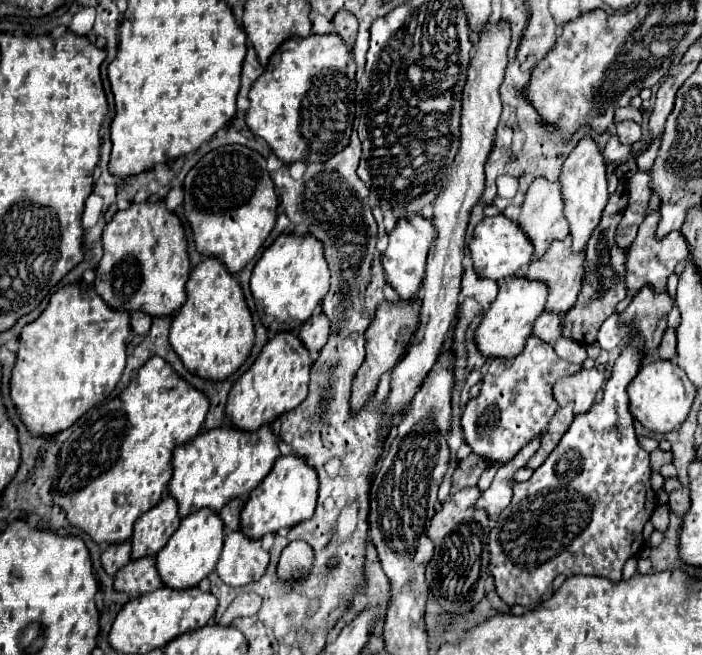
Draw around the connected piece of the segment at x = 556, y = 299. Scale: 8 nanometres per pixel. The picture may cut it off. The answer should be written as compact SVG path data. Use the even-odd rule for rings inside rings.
M567 236L565 240L555 240L543 258L529 264L525 276L531 280L543 280L549 286L549 300L545 306L547 310L565 314L575 304L581 292L581 284L583 284L583 272L585 272L583 262L585 262L585 250L571 252L571 236Z

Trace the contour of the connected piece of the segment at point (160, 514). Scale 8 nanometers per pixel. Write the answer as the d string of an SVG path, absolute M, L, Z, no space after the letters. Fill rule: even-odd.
M165 496L157 506L147 510L135 522L135 532L131 536L131 558L141 558L143 554L157 554L167 544L171 534L179 528L179 522L181 516L177 510L177 500L173 496Z

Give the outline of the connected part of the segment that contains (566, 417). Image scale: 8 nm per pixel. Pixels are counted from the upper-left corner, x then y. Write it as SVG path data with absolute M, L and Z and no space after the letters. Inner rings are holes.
M565 406L565 408L559 408L559 410L555 412L555 416L551 418L551 422L549 422L549 426L547 426L543 438L541 438L541 448L539 448L537 454L527 462L527 466L529 466L531 470L537 470L537 468L545 462L545 458L553 452L553 448L559 444L559 440L563 438L563 434L569 430L573 418L575 418L573 406Z

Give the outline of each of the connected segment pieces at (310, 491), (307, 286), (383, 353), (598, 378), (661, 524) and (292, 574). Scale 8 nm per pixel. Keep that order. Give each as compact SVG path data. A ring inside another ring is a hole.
M279 456L269 476L261 482L263 492L251 492L249 500L241 512L241 530L249 538L263 538L269 532L281 528L291 528L299 522L309 520L317 506L317 472L299 456Z
M281 234L257 260L251 276L251 292L255 304L283 322L283 328L297 330L323 300L329 290L329 268L323 252L323 242L311 234L293 236Z
M421 300L401 302L401 304L387 302L377 308L375 320L371 322L371 326L367 328L367 334L365 334L365 350L367 350L365 362L357 370L357 376L353 380L353 394L351 394L353 410L359 410L367 402L367 398L375 392L381 374L391 370L403 356L403 350L405 350L407 342L411 340L411 334L415 332L415 322L419 320L419 306L421 306Z
M583 368L579 374L571 378L563 378L553 386L555 400L559 406L565 406L567 402L575 404L575 414L585 414L597 396L597 392L605 386L605 368Z
M659 506L651 516L651 524L655 528L667 528L667 518L669 518L669 508L667 506Z
M295 540L281 552L277 576L285 582L299 580L303 574L309 574L313 570L313 562L315 562L313 548L303 540Z

